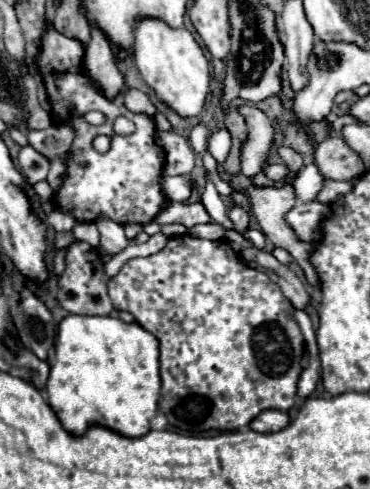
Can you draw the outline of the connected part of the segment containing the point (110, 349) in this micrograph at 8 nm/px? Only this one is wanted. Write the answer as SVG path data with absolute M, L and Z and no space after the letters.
M69 314L61 320L47 398L67 432L81 436L87 426L99 424L123 436L143 436L157 414L159 390L159 340L141 324L81 314Z

